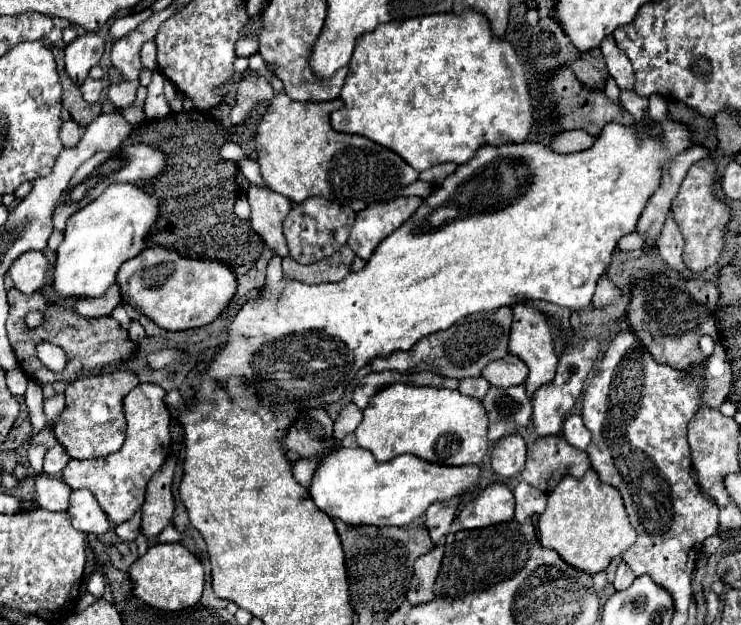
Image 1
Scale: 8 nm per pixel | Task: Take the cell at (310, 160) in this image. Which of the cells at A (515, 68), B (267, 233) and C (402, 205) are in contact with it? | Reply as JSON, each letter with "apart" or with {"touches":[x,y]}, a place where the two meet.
{"A":{"touches":[373,142]},"B":{"touches":[280,194]},"C":{"touches":[377,201]}}

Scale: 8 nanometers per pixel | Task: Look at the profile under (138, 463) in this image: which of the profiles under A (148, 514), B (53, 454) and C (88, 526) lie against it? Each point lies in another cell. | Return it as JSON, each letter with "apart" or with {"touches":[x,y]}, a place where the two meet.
{"A":{"touches":[148,482]},"B":{"touches":[64,466]},"C":{"touches":[97,502]}}

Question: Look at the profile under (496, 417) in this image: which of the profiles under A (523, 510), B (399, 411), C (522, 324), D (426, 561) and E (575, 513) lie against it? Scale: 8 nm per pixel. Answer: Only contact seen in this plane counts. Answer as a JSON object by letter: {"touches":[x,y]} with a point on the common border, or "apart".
{"A":"apart","B":{"touches":[488,422]},"C":{"touches":[526,390]},"D":"apart","E":"apart"}

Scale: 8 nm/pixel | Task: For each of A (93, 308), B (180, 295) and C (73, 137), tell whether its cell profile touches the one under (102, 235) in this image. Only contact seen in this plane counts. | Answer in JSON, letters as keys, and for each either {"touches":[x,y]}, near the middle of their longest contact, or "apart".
{"A":{"touches":[96,296]},"B":{"touches":[126,261]},"C":"apart"}

